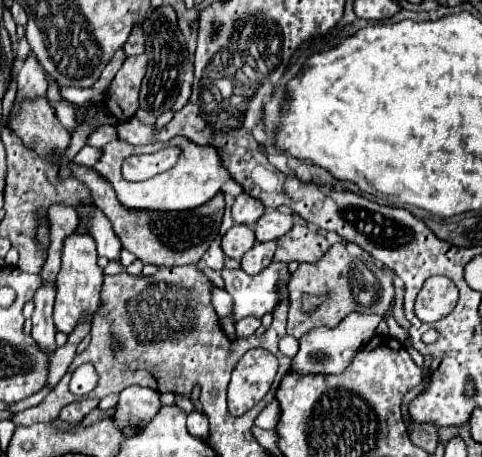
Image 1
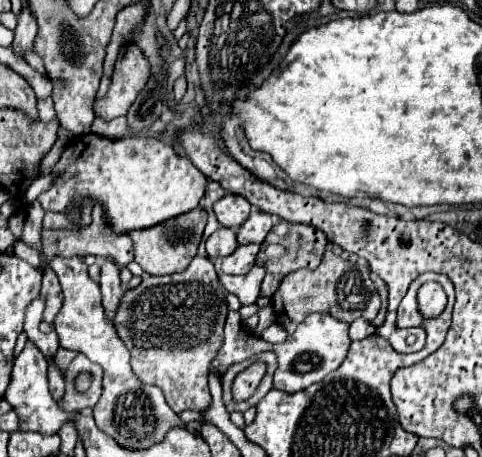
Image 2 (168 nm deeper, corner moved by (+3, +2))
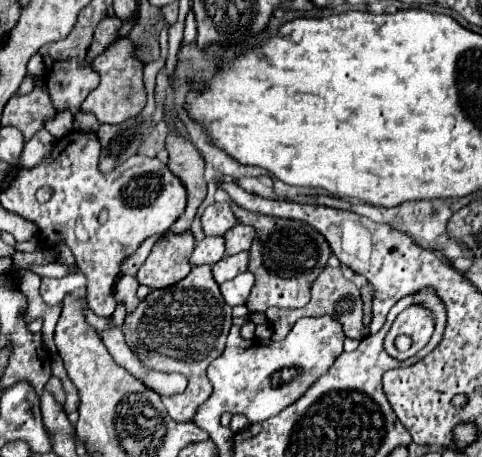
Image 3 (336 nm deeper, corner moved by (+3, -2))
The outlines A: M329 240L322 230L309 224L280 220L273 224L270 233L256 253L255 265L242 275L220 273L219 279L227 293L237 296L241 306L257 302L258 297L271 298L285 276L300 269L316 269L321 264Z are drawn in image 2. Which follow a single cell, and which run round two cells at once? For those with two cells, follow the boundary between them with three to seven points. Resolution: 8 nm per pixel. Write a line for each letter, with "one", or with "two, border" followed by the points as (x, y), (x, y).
A: two, border (255, 265), (260, 265), (264, 269), (259, 295)

